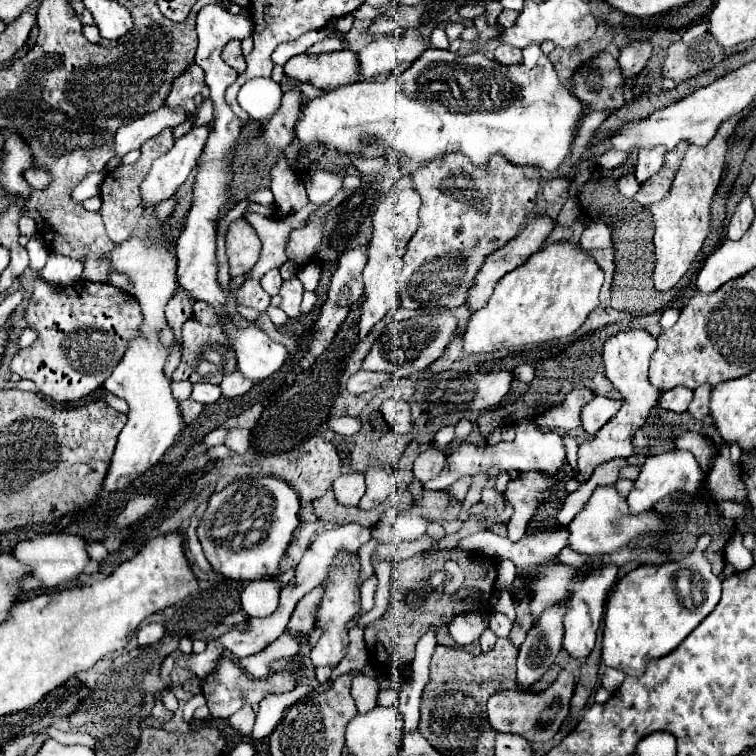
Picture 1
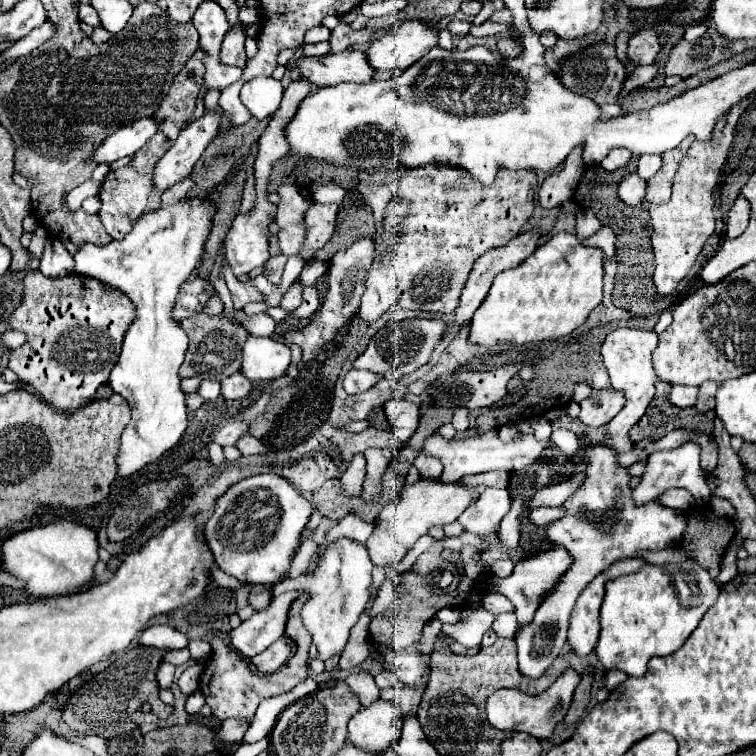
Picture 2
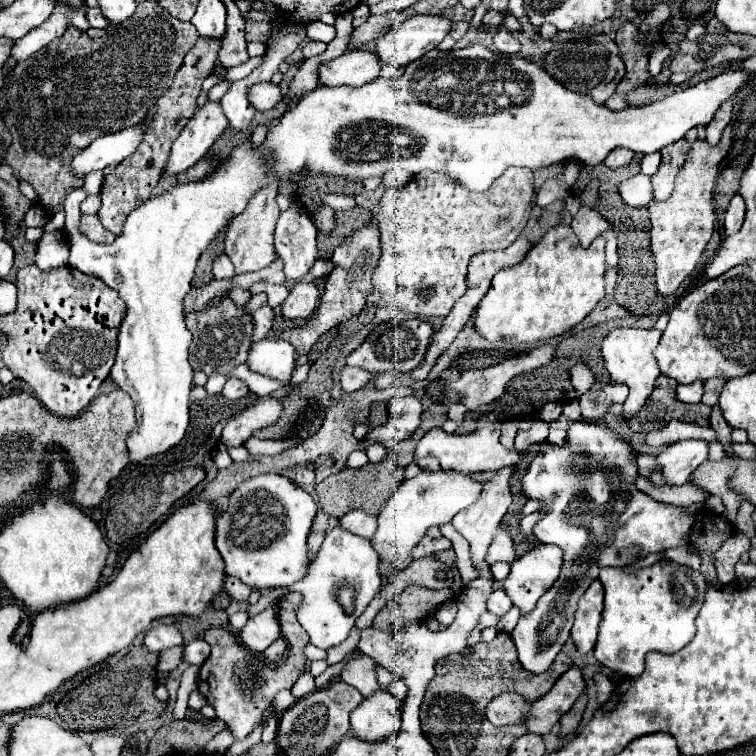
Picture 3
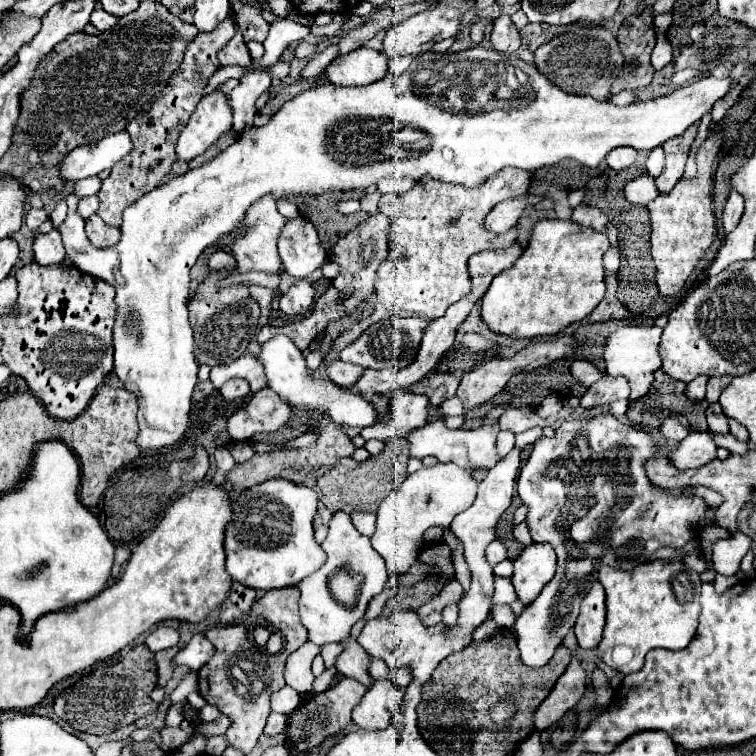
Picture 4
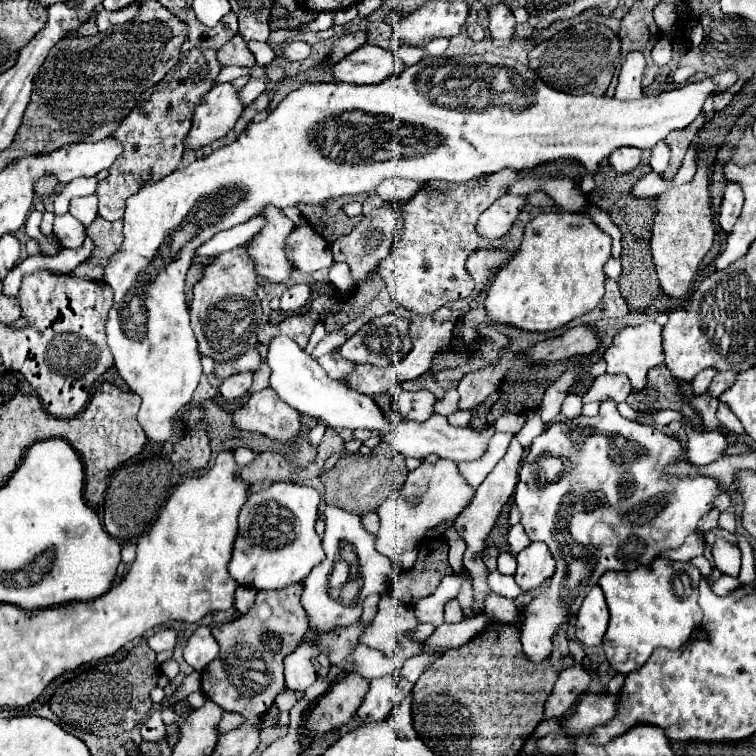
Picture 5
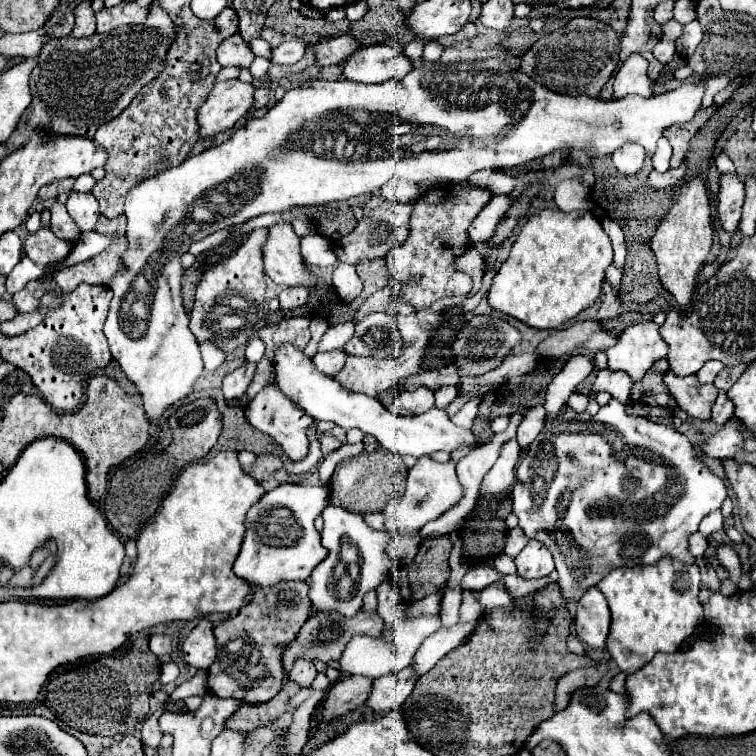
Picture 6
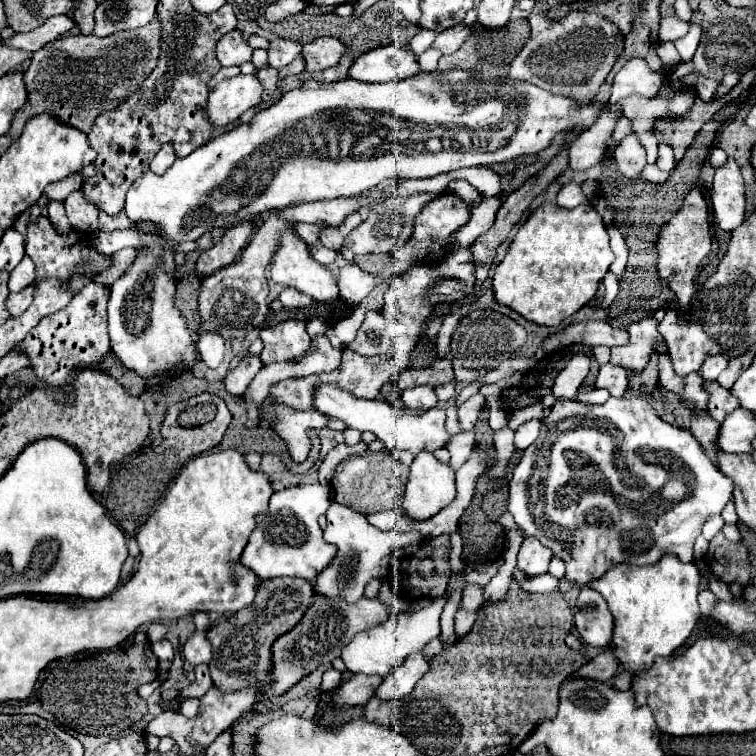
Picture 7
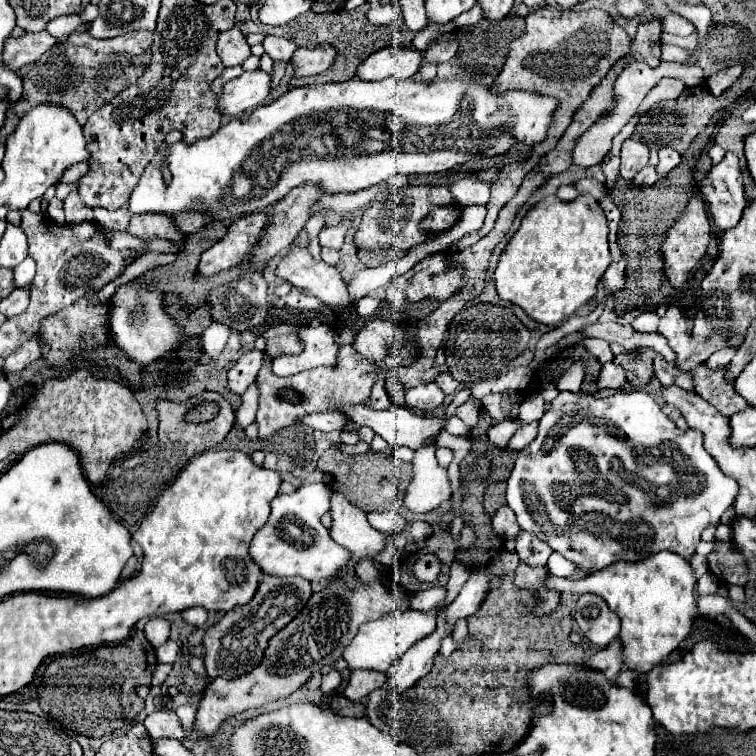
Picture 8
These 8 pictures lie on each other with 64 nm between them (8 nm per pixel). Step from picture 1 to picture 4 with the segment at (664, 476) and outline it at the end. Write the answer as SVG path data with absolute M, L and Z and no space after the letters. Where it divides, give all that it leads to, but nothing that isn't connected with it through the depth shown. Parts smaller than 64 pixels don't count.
M690 432L670 454L668 460L678 472L700 468L716 458L716 444L710 432Z

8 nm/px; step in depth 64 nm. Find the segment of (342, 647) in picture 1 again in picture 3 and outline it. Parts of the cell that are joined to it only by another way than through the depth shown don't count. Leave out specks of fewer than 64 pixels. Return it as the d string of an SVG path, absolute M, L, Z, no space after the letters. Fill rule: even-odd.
M336 526L324 538L324 544L322 544L318 556L314 558L312 566L308 568L306 576L300 582L286 588L270 589L266 594L260 596L255 605L249 605L247 613L249 617L253 617L286 592L300 592L304 596L304 600L302 600L300 610L298 610L298 620L300 620L302 628L308 632L310 642L322 650L328 650L332 646L342 644L348 638L352 626L356 624L356 618L364 612L364 608L378 594L380 584L382 584L382 580L378 576L378 562L380 562L380 558L372 550L368 540L354 536L348 530L342 530L340 526ZM344 584L354 588L354 612L352 614L344 614L344 608L340 606L340 602L336 598L338 588Z

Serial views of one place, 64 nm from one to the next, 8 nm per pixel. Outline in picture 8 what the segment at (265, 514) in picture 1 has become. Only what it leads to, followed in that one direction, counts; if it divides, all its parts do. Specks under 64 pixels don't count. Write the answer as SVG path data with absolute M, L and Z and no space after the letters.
M304 484L296 492L278 494L272 500L268 522L256 532L250 544L250 560L260 564L264 574L272 576L302 576L306 580L328 580L348 562L348 552L336 544L320 518L330 506L330 490L326 484Z

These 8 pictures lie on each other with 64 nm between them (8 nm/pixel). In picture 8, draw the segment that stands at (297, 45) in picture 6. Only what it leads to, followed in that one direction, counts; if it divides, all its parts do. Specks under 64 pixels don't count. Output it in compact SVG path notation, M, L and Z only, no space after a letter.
M266 36L262 46L264 46L266 54L268 54L274 62L290 62L294 50L298 48L296 44L292 44L292 42L286 40L286 38L280 38L280 36Z

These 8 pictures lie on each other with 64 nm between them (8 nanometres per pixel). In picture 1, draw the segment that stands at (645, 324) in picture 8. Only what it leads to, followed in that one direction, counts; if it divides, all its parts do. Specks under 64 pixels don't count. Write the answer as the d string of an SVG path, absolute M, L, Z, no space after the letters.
M630 330L630 332L620 332L616 336L612 336L606 344L604 344L604 364L606 364L606 376L608 380L616 386L616 390L624 396L624 404L622 408L616 412L614 418L610 418L610 422L606 422L594 436L592 442L584 442L578 448L578 482L584 484L594 468L602 462L610 462L614 458L628 458L634 454L634 446L632 446L632 438L638 432L638 428L644 426L652 406L658 402L660 392L650 384L648 380L648 366L650 366L650 356L656 350L656 340L644 332L644 330Z

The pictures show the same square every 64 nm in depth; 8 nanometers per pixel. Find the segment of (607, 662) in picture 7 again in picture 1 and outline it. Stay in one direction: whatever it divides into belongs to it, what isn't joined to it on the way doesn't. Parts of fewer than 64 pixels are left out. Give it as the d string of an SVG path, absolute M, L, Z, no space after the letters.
M562 670L558 678L540 694L534 692L516 692L516 690L502 690L496 692L488 700L488 722L496 732L510 732L524 736L530 744L534 742L548 742L554 734L562 728L568 718L570 698L574 694L574 678L570 672Z

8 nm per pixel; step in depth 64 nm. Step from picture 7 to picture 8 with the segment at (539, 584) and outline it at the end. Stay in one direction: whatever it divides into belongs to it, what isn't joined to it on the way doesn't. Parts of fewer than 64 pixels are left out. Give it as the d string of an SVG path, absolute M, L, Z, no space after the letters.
M666 550L642 562L616 562L576 582L552 576L552 580L546 580L544 586L560 594L592 592L602 596L608 608L616 612L618 618L622 620L618 638L622 642L624 664L626 668L636 670L640 674L652 670L656 664L660 664L680 646L680 642L690 634L692 620L698 614L696 596L694 596L694 586L696 586L694 570L690 562L686 562L682 556L676 556L674 552L666 552Z

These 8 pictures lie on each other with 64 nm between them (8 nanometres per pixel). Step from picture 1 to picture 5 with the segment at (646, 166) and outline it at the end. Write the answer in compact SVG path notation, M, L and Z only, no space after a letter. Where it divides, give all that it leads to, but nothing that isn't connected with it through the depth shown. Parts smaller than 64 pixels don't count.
M658 142L652 150L652 156L650 156L650 166L656 174L662 174L666 168L668 168L668 158L670 158L670 148L664 144L664 142Z

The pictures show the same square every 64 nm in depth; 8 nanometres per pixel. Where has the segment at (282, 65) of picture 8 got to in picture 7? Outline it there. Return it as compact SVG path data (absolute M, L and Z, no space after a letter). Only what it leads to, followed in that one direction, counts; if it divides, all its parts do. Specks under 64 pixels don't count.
M269 67L257 72L263 86L262 101L267 101L278 88L279 74L277 69Z

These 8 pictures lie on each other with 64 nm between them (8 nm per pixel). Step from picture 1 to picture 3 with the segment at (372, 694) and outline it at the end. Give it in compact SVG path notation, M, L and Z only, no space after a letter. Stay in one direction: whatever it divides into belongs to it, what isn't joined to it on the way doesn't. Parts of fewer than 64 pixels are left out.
M358 656L354 658L344 670L342 670L342 682L354 686L364 698L372 696L380 686L376 682L376 672L374 672L374 660L368 656Z

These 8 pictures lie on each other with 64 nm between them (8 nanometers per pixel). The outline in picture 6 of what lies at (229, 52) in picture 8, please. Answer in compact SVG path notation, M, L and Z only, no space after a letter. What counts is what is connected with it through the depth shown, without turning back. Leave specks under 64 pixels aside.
M234 34L218 46L218 62L222 66L250 68L250 64L254 62L254 54L248 48L248 44L238 34Z

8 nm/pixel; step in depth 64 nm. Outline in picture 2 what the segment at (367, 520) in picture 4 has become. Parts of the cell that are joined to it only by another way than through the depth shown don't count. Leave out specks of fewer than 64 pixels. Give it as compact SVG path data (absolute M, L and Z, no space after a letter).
M348 514L344 520L340 520L332 530L328 530L328 534L324 536L324 540L318 544L318 552L312 556L308 568L304 570L304 574L312 574L316 570L316 564L320 562L320 556L326 552L328 544L340 540L340 538L348 538L348 540L356 540L360 544L366 544L366 540L370 538L374 530L374 524L368 524L364 520L360 520L354 514Z

